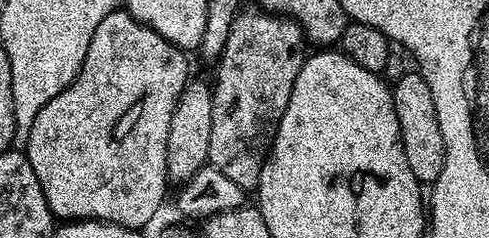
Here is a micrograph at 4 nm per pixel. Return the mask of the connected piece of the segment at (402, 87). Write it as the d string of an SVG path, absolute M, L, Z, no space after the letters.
M405 71L391 86L394 111L398 115L398 127L402 139L402 151L406 151L406 163L414 171L414 179L421 183L434 183L446 167L446 143L442 139L442 127L438 127L438 111L434 111L434 95L419 71Z

